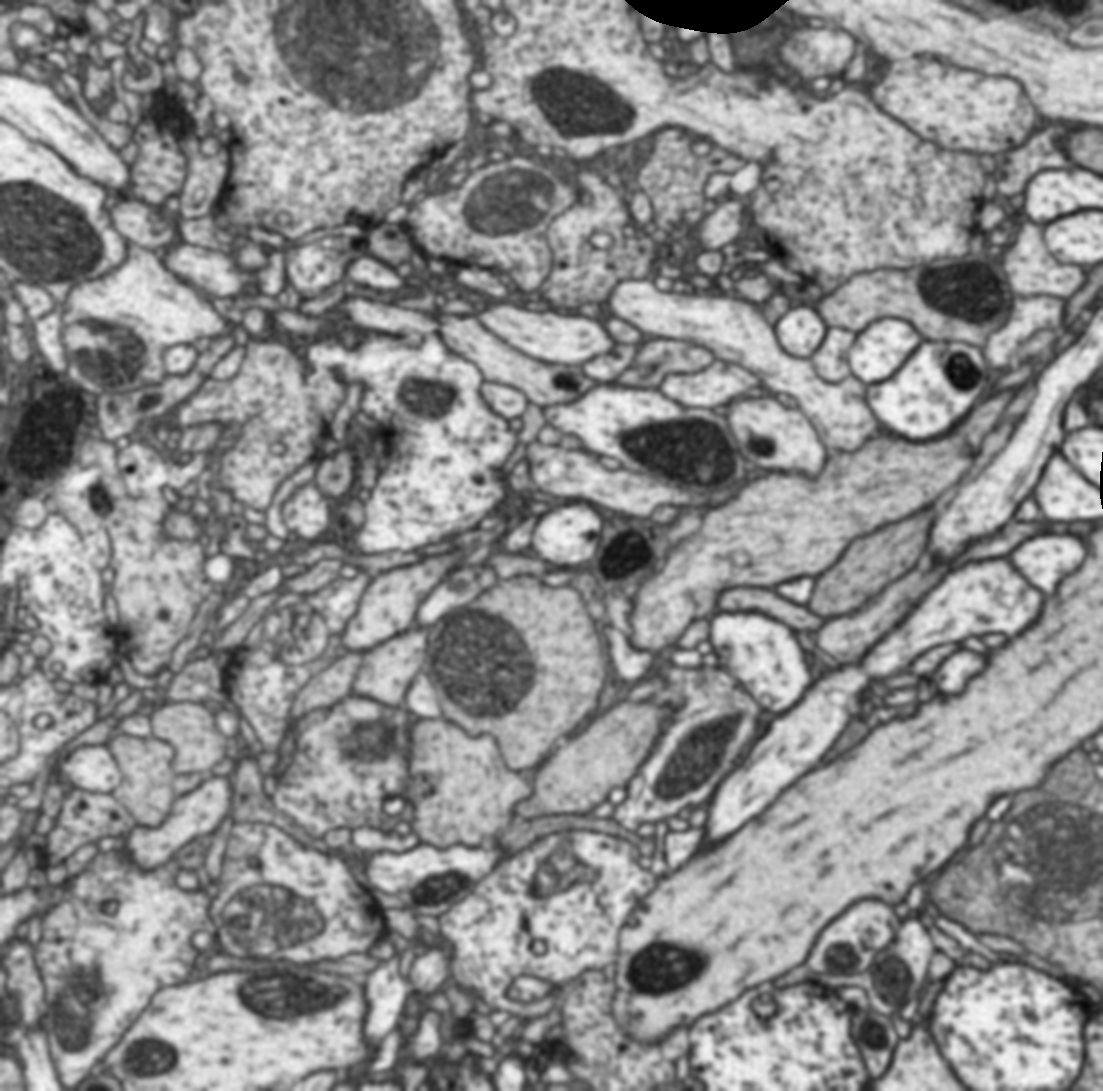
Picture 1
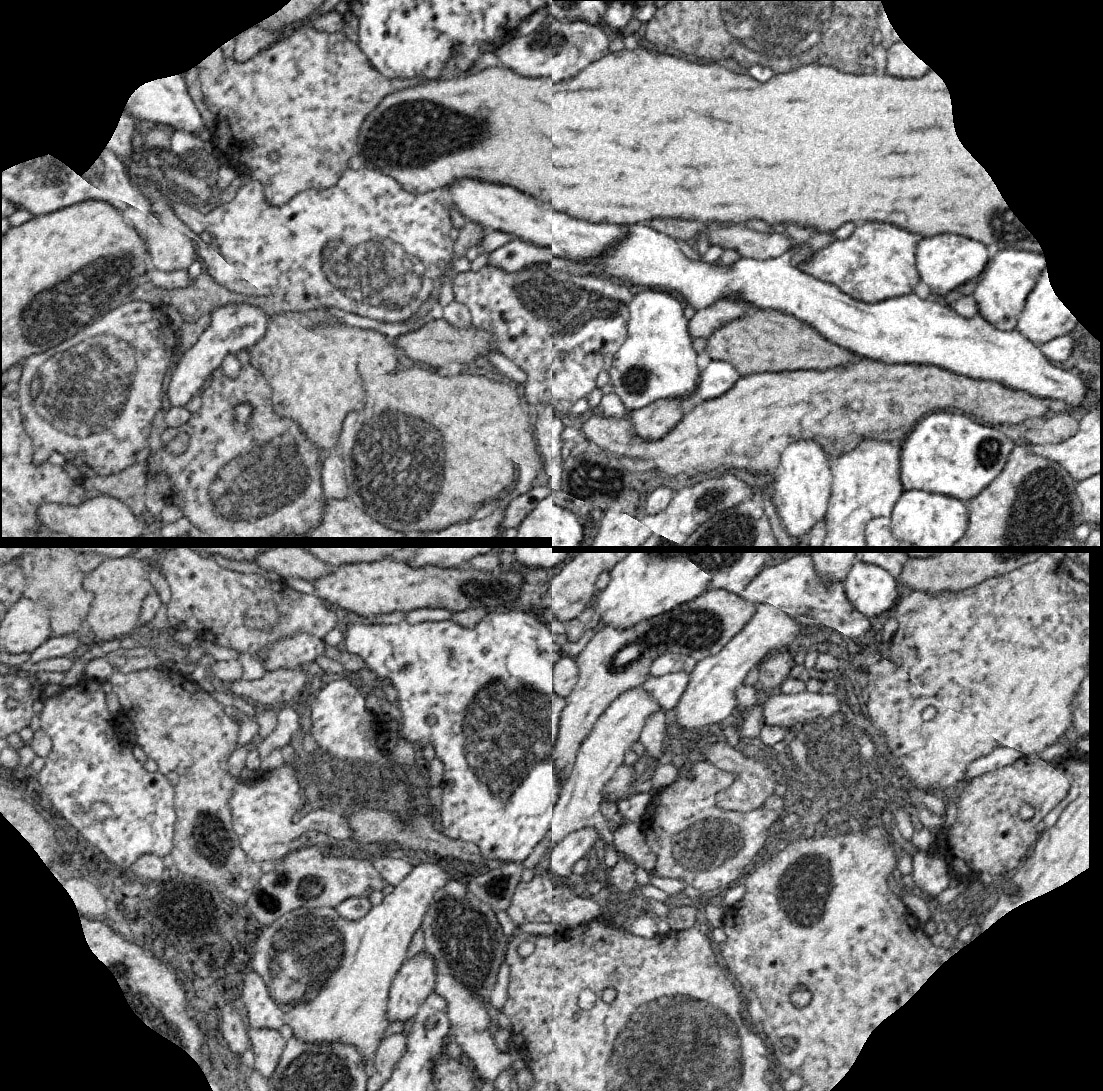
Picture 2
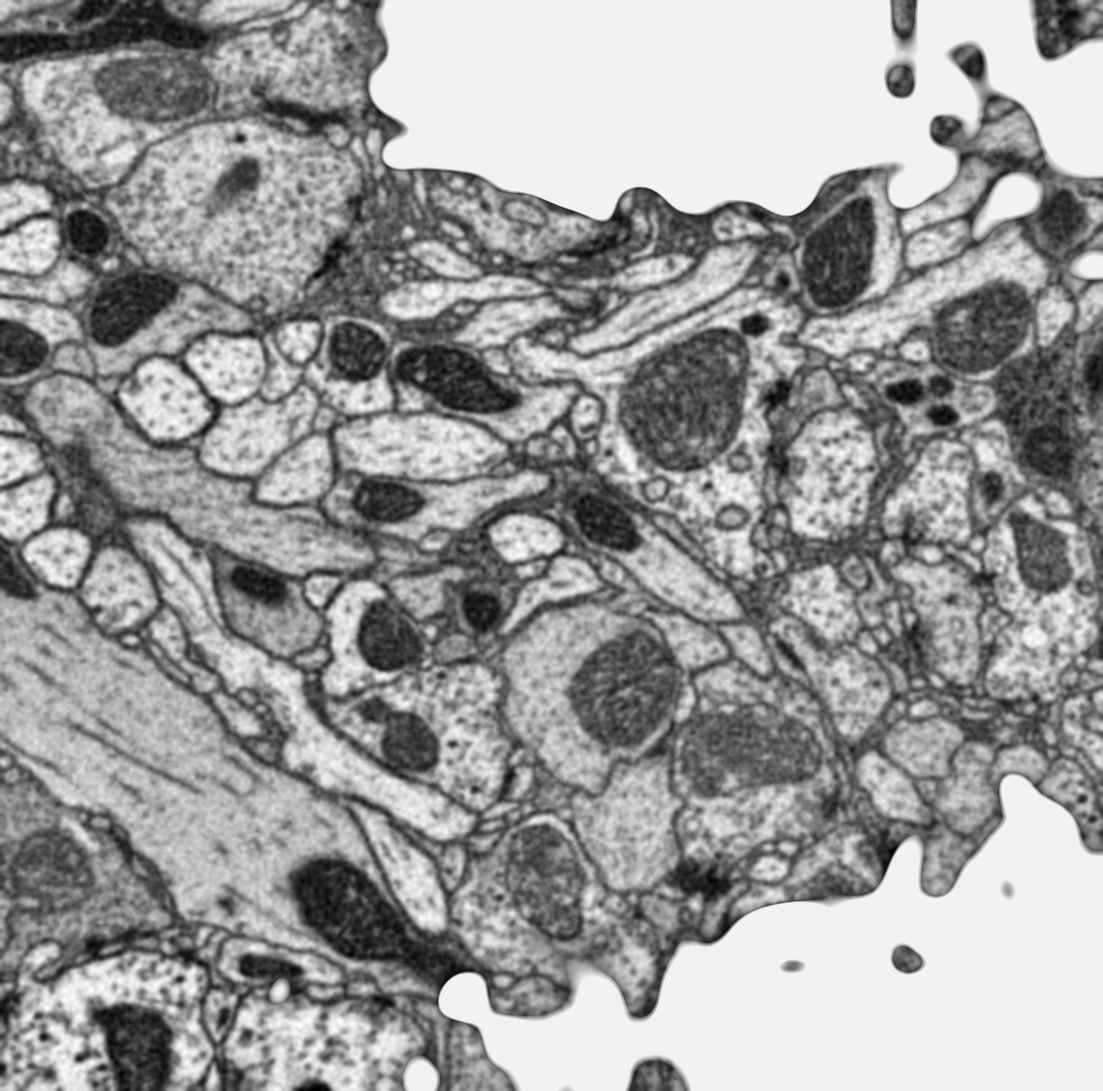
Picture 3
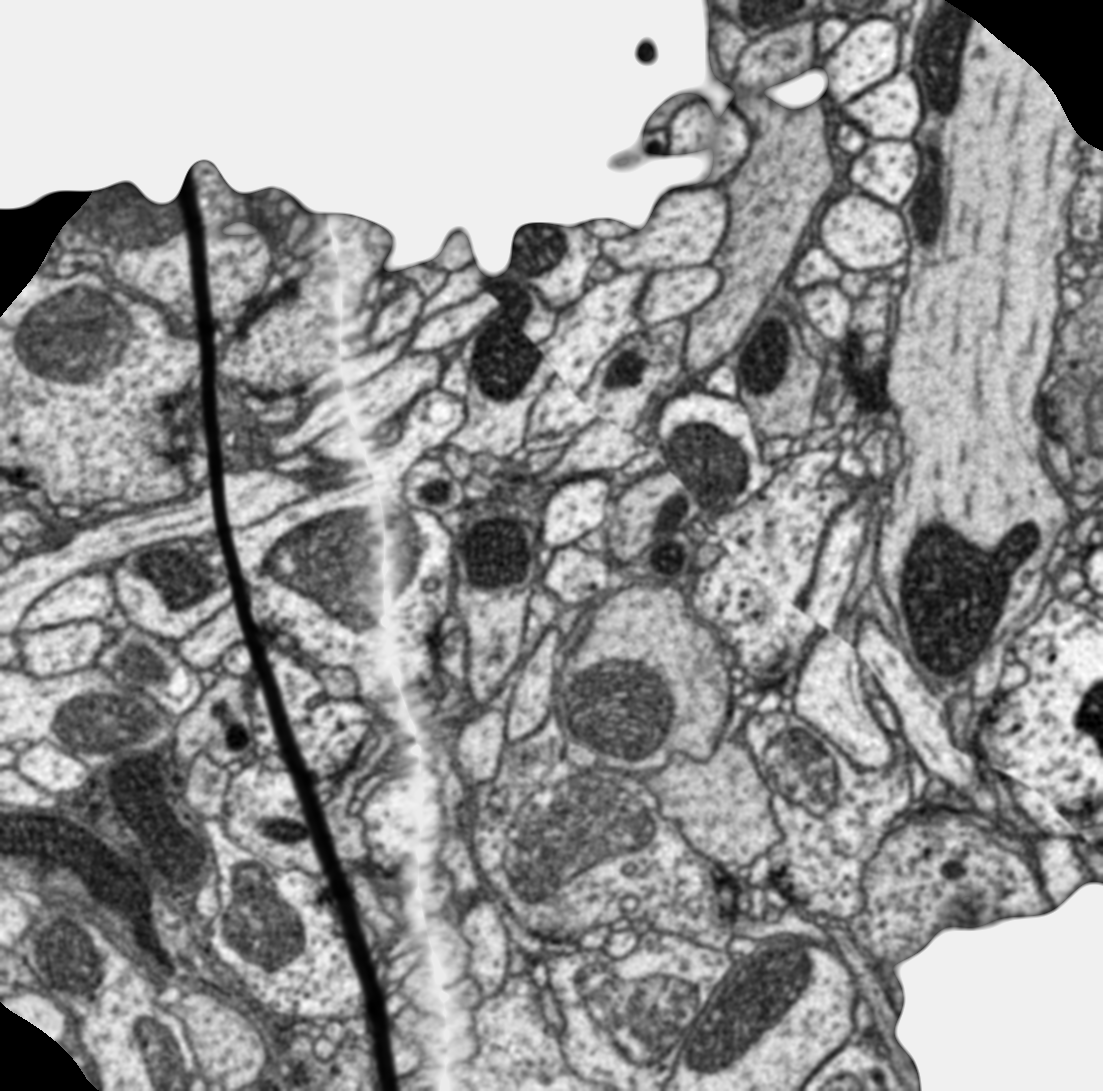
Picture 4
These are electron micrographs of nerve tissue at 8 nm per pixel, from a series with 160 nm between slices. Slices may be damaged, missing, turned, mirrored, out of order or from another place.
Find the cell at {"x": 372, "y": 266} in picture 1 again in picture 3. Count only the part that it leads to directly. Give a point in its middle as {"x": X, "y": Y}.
{"x": 652, "y": 271}

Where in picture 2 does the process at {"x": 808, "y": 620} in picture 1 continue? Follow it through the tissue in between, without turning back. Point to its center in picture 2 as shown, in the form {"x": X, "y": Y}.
{"x": 653, "y": 420}

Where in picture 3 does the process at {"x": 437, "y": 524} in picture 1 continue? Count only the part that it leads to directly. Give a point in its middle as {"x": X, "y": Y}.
{"x": 676, "y": 403}

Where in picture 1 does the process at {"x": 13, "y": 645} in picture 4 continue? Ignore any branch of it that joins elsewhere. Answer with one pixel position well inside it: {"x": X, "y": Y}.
{"x": 140, "y": 224}

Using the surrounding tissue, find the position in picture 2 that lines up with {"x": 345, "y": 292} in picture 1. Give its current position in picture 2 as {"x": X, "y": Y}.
{"x": 529, "y": 864}

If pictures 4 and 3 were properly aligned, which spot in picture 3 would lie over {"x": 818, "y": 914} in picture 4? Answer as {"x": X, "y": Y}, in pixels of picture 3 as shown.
{"x": 636, "y": 986}

